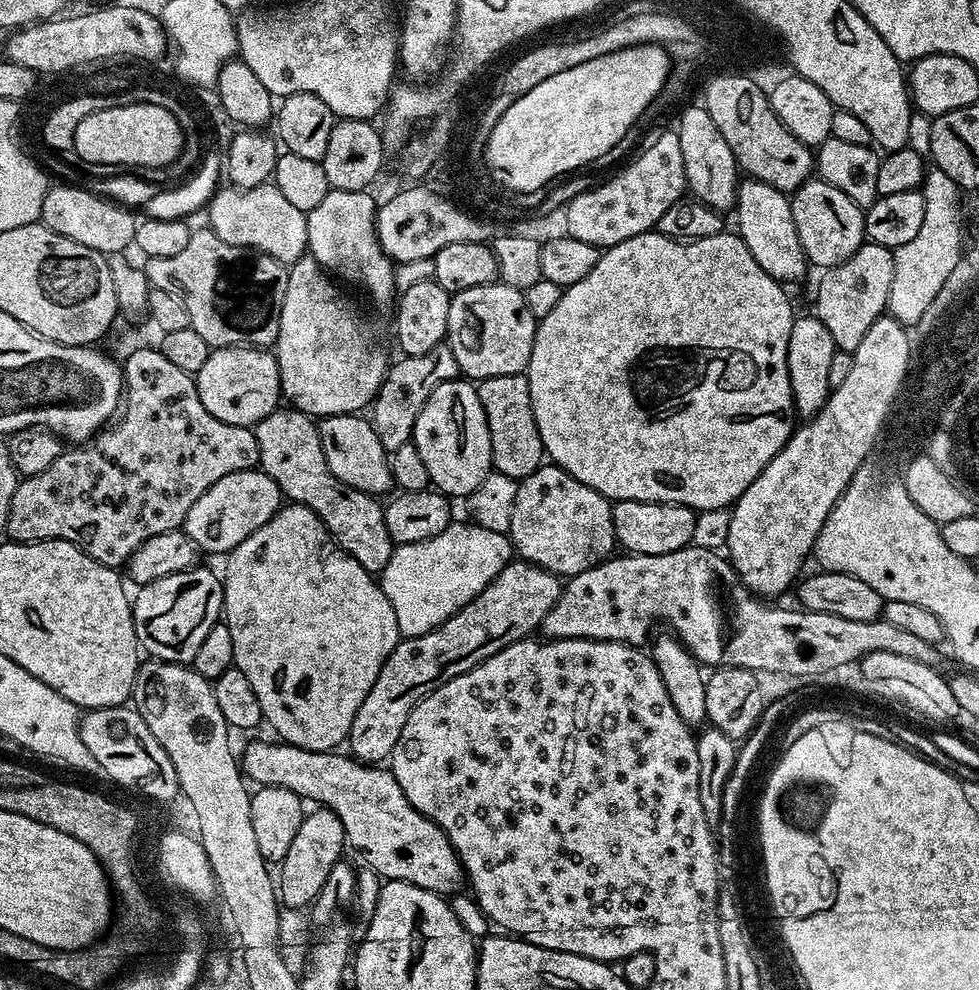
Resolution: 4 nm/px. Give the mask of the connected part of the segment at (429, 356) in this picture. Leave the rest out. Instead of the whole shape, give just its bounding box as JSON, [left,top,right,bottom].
[370,343,461,454]

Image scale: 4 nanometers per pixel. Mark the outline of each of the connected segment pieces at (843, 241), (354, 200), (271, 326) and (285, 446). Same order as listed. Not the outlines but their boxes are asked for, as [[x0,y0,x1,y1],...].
[[791,178,866,269],[308,190,397,304],[142,227,288,349],[254,406,394,574]]

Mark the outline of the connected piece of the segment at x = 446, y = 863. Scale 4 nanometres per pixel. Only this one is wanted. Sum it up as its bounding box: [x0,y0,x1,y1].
[238,740,466,898]

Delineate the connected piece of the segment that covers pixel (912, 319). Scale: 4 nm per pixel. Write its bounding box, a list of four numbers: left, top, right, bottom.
[887,165,962,327]

